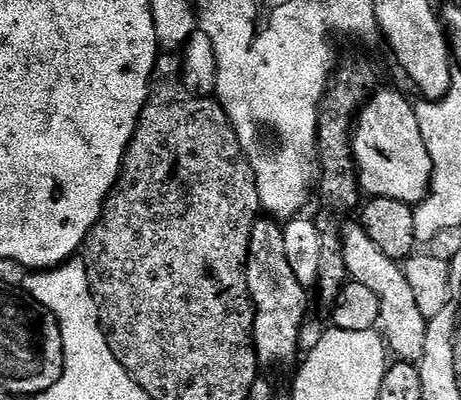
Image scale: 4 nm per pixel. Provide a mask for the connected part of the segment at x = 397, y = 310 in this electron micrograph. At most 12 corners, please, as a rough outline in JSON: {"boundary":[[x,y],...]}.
{"boundary":[[360,223],[343,232],[351,280],[375,293],[398,361],[425,357],[429,325],[405,269]]}

